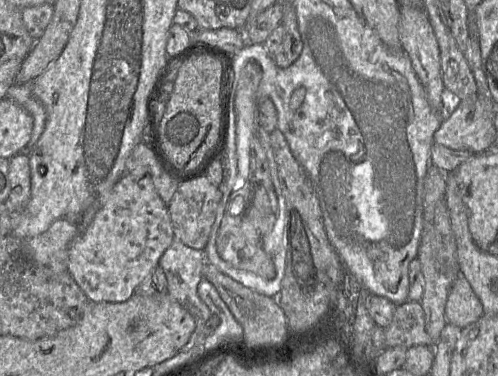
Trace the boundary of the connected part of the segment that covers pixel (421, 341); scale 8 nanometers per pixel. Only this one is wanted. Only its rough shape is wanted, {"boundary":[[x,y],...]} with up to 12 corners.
{"boundary":[[420,302],[397,305],[384,329],[387,348],[426,345]]}

